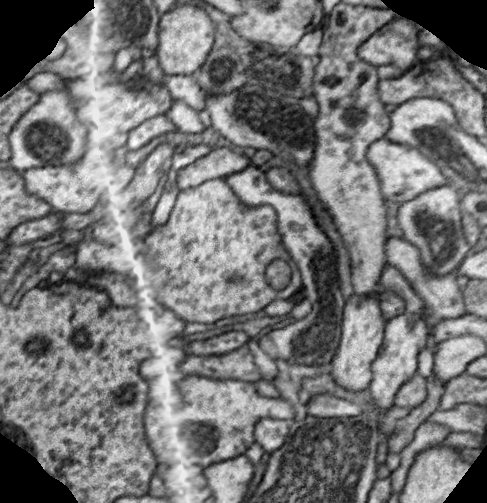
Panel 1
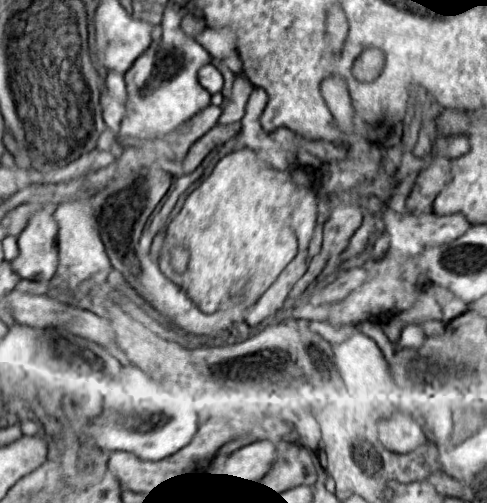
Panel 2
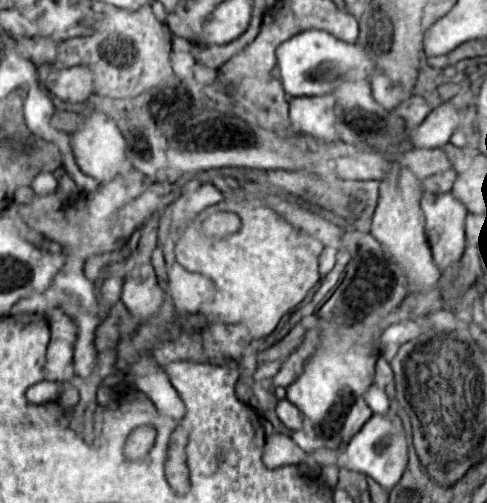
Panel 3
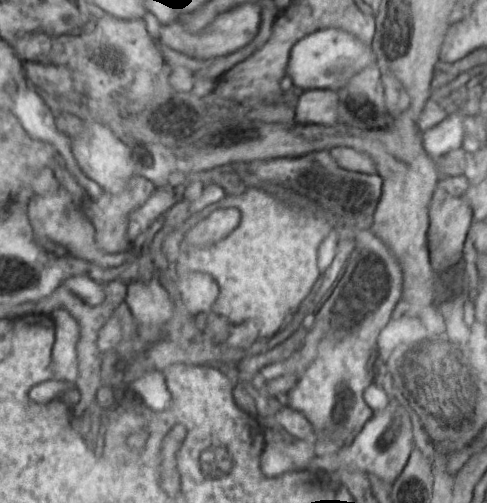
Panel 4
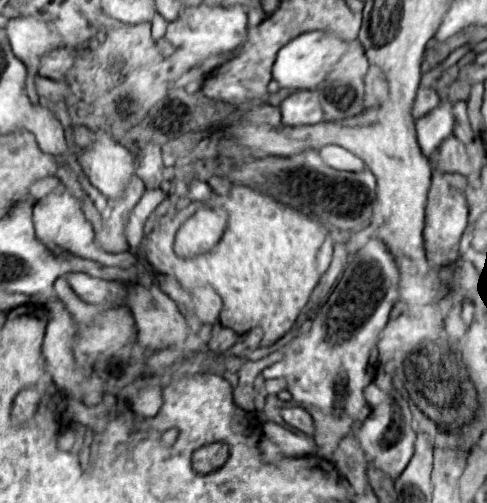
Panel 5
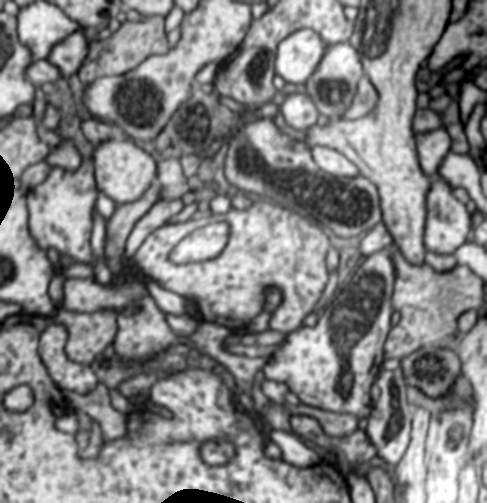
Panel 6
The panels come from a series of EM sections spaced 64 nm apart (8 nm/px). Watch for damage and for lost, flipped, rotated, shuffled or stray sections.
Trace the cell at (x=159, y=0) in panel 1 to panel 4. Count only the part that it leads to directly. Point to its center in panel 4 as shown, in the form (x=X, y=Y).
(x=70, y=125)

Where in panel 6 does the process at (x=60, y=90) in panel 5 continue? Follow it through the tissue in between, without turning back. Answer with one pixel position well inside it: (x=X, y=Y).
(x=42, y=72)

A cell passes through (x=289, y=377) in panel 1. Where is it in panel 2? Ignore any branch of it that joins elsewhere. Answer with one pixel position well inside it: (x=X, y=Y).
(x=106, y=140)

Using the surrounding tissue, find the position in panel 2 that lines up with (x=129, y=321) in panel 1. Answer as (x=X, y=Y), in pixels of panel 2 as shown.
(x=303, y=128)

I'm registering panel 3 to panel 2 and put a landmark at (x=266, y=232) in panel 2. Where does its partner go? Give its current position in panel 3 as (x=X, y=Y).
(x=214, y=268)

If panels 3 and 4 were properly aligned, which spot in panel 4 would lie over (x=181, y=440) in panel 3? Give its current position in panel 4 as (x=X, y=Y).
(x=173, y=445)

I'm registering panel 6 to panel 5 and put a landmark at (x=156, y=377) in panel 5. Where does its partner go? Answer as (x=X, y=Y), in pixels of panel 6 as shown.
(x=139, y=368)

